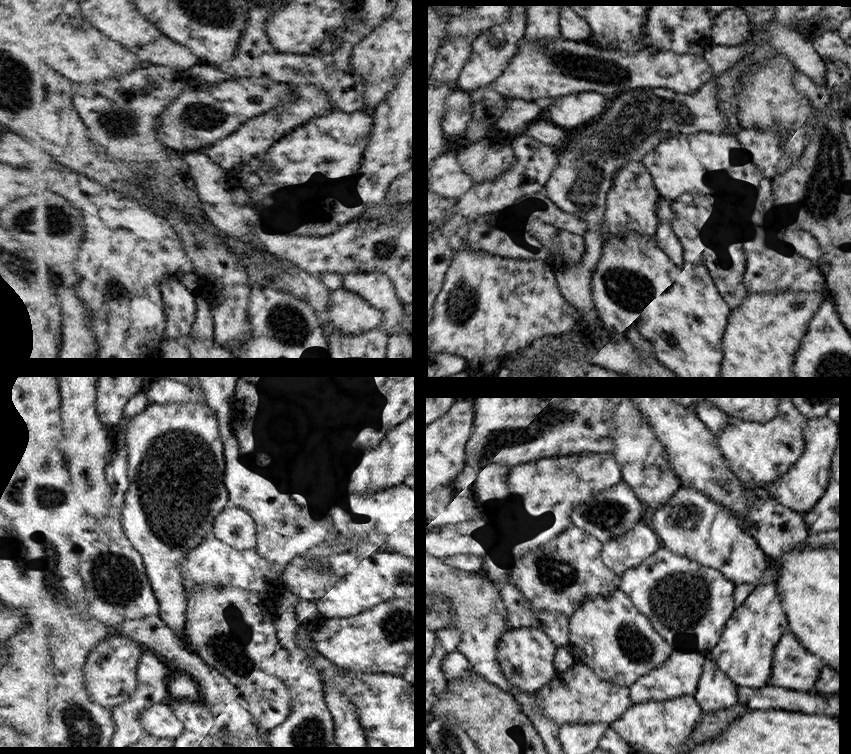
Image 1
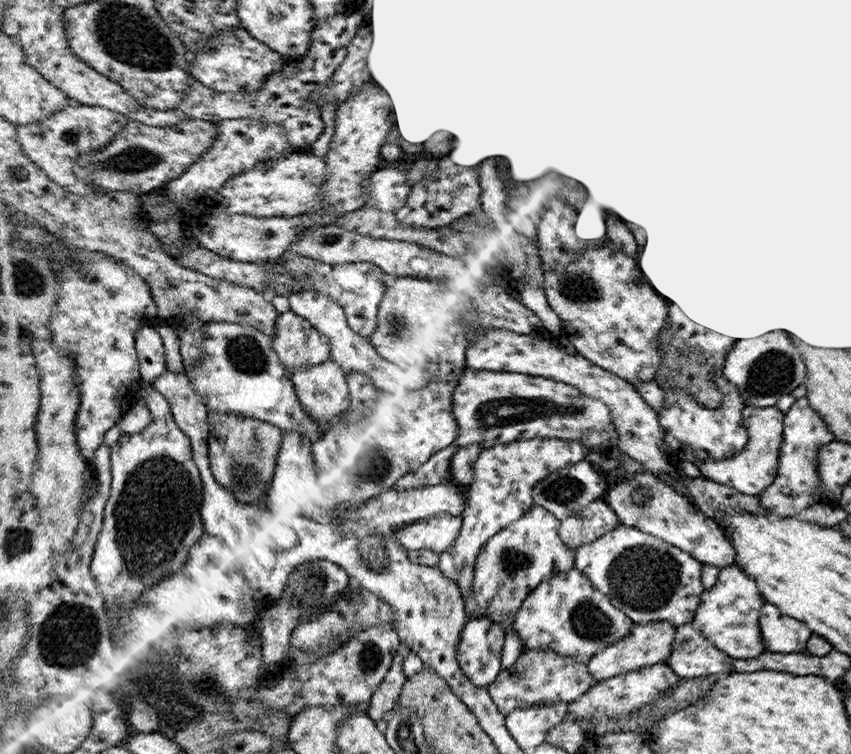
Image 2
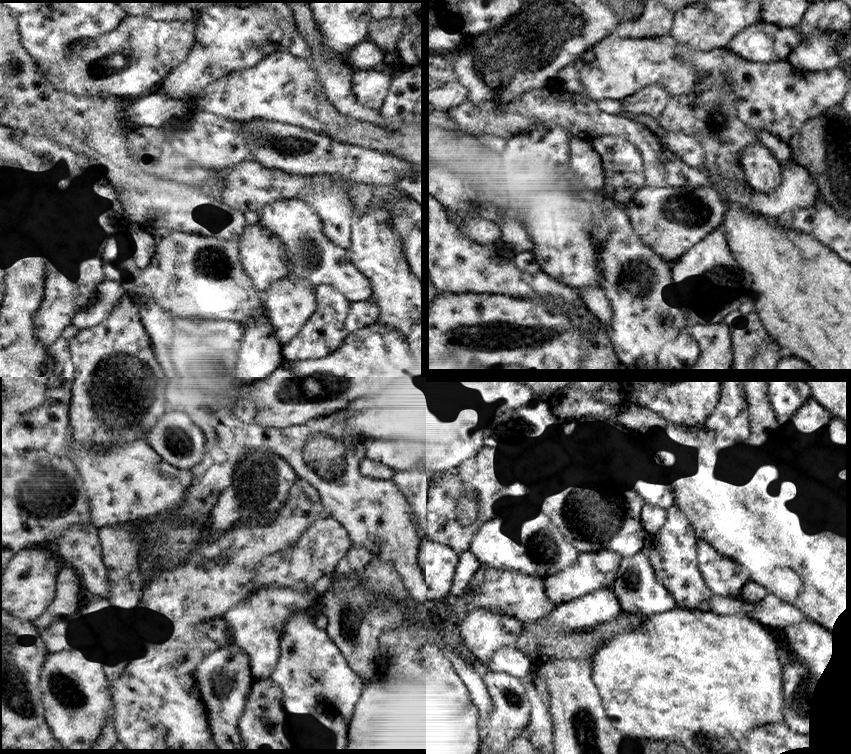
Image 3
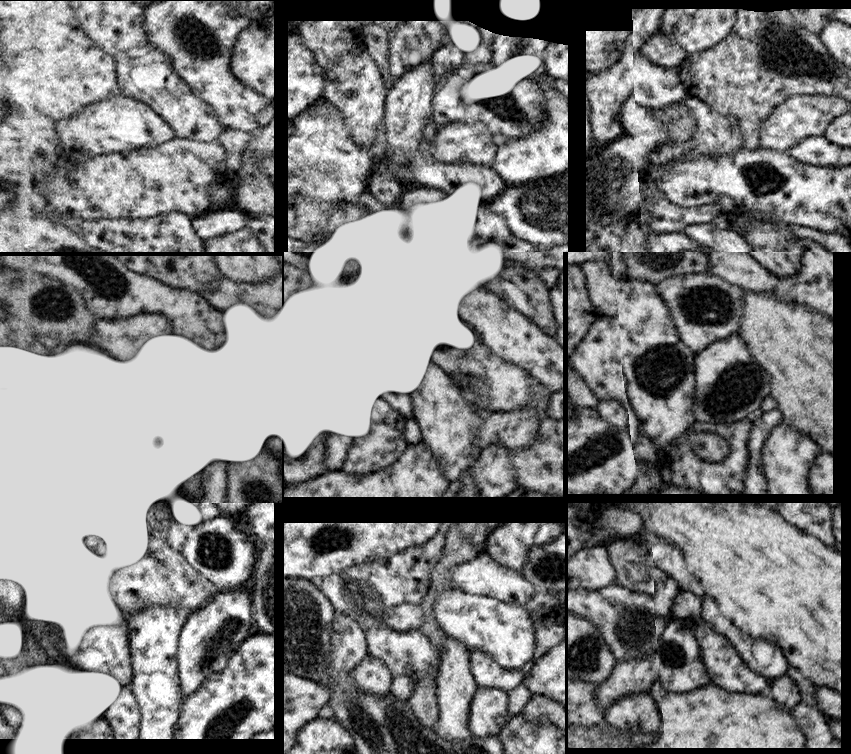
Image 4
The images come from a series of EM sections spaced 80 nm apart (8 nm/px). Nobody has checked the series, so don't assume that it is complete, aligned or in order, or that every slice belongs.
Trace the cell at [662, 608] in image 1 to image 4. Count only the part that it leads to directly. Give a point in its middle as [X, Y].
[633, 623]

